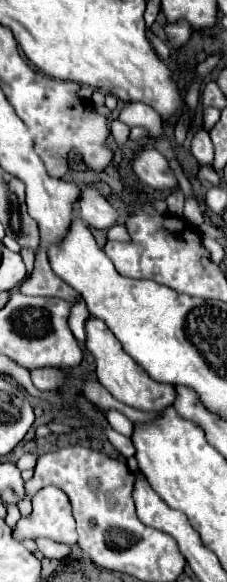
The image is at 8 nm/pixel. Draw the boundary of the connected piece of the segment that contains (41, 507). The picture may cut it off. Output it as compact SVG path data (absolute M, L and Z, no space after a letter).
M41 488L33 496L33 510L17 522L19 538L51 538L61 544L75 544L77 530L71 514L69 498L59 488Z

